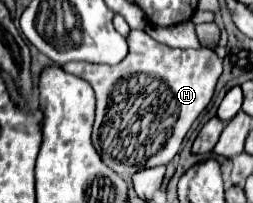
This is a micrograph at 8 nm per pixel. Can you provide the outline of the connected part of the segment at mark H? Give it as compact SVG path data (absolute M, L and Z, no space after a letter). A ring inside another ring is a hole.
M133 30L127 42L129 42L129 54L117 66L69 62L63 66L63 70L87 80L93 86L93 90L97 94L93 146L109 168L113 168L117 174L121 174L123 178L129 180L139 170L169 164L175 158L175 154L181 150L181 142L183 142L185 134L189 132L191 124L207 108L207 104L213 98L217 80L221 76L221 58L209 48L205 48L205 50L169 48L165 44L159 44L151 36L147 36L147 32L143 32L143 30ZM119 82L133 84L133 90L127 90L127 94L123 96L123 102L115 104L113 90L119 86Z

